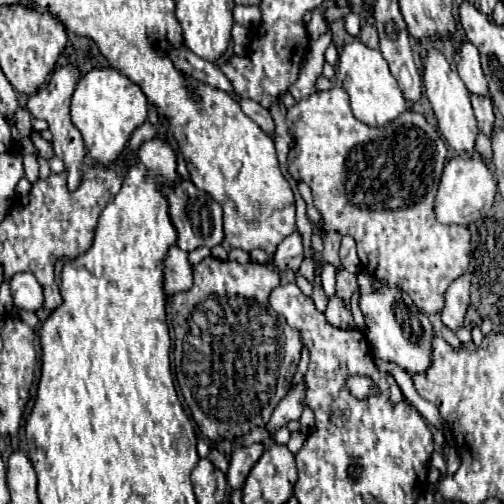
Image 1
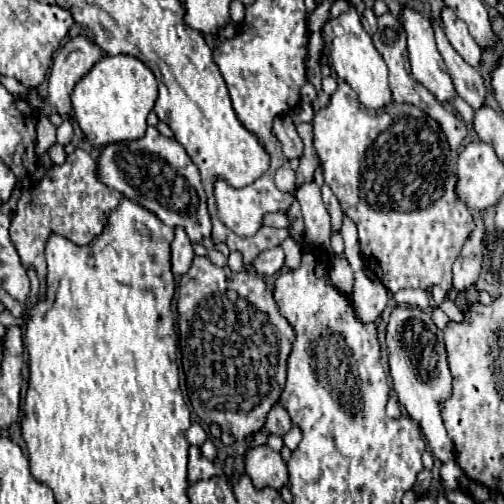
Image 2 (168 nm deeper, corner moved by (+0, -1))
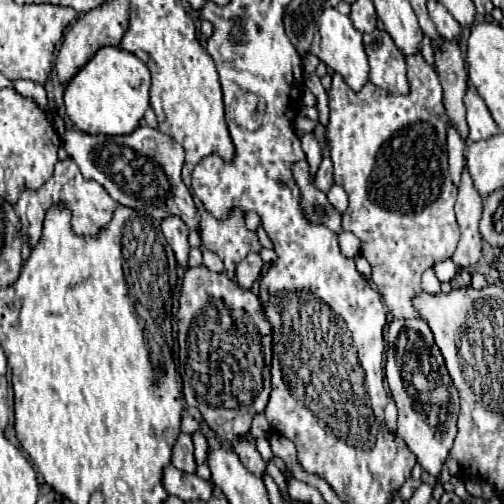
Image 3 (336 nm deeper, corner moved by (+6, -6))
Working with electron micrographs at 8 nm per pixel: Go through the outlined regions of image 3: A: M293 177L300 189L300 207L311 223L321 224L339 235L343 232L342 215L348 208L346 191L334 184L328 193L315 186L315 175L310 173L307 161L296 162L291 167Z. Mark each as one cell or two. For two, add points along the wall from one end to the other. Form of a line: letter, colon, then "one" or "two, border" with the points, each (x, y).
A: two, border (327, 193), (327, 199), (343, 213)

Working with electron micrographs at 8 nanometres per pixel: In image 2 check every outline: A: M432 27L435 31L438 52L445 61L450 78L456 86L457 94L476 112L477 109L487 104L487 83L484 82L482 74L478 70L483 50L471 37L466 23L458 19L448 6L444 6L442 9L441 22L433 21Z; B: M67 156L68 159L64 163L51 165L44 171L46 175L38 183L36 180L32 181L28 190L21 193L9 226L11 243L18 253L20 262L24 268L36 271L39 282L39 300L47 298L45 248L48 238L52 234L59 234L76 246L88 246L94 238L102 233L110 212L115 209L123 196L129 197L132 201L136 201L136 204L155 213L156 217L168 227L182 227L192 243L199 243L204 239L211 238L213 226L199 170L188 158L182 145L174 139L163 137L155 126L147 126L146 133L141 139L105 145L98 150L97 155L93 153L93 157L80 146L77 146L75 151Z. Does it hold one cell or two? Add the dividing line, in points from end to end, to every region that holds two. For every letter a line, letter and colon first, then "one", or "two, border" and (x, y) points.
A: two, border (440, 23), (453, 49), (466, 62), (477, 69)
B: two, border (96, 155), (96, 164), (100, 178), (123, 195)

